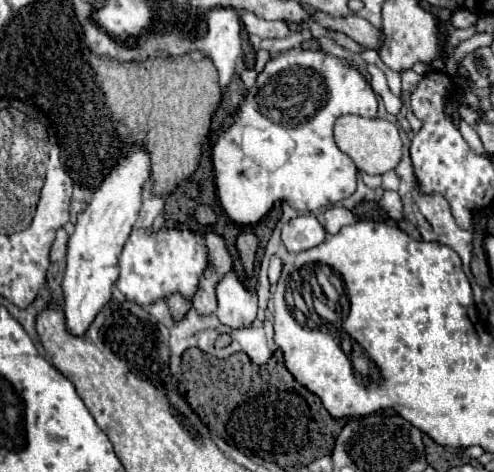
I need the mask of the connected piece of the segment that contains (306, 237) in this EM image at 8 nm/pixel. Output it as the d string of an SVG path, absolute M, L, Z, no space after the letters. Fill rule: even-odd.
M298 215L282 227L282 243L290 253L300 253L320 245L326 239L324 225L316 215Z

